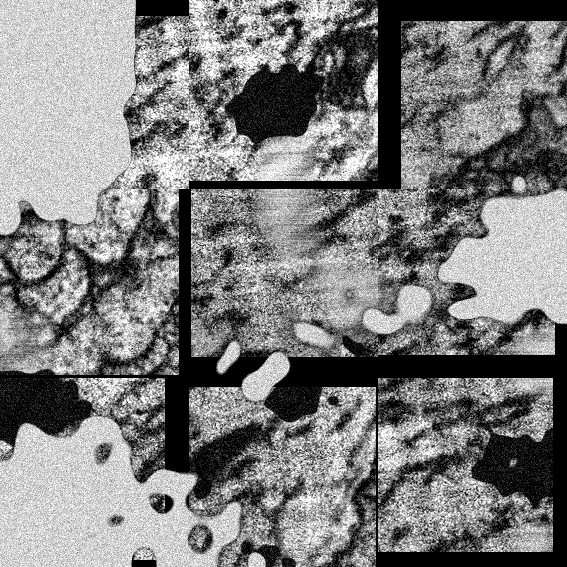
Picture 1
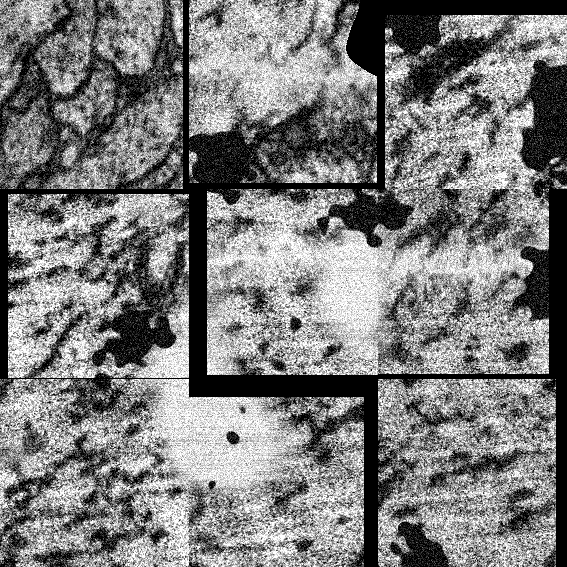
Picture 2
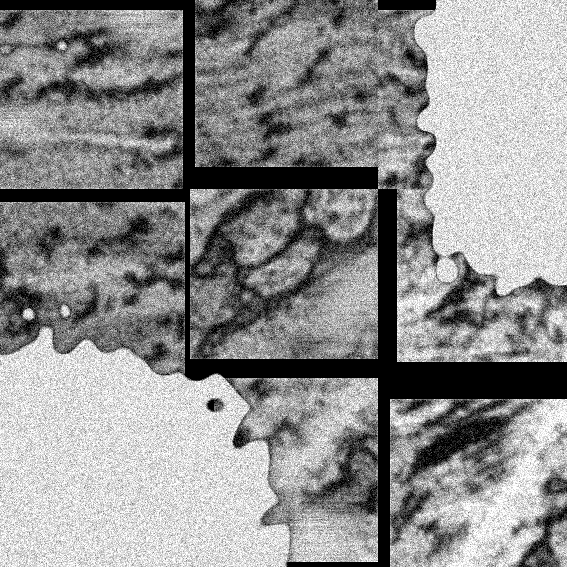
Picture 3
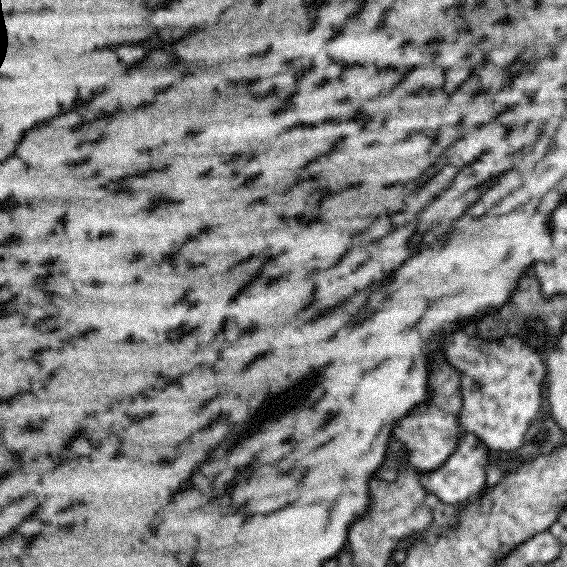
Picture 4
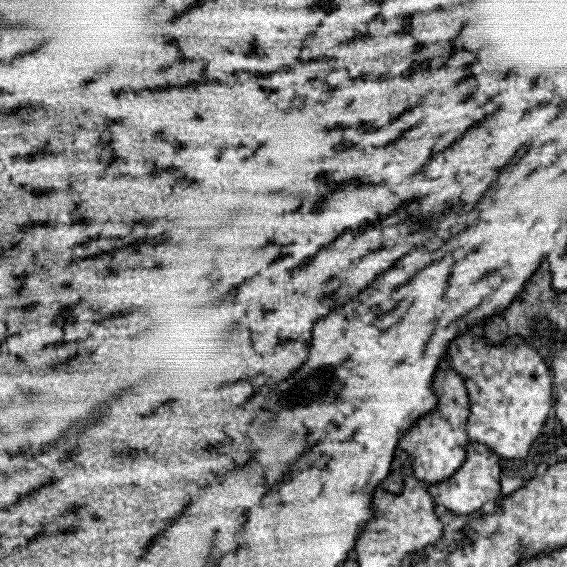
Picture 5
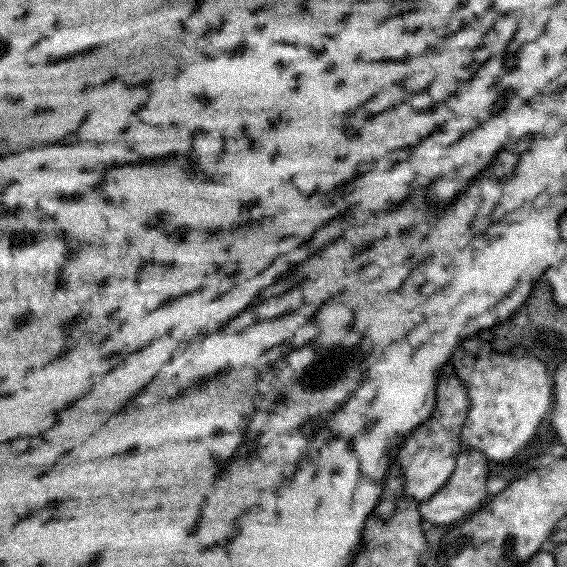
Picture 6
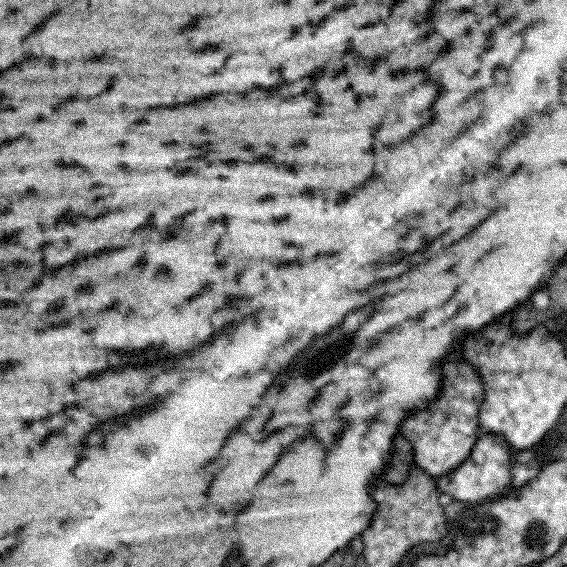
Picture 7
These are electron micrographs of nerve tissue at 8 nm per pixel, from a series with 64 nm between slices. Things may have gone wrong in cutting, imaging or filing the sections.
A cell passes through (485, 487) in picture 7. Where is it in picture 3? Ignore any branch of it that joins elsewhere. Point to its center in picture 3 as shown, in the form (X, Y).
(290, 269)

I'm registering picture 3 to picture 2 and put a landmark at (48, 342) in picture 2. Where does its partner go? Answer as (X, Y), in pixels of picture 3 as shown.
(430, 340)

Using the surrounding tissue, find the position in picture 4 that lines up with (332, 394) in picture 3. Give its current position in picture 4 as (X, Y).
(525, 197)

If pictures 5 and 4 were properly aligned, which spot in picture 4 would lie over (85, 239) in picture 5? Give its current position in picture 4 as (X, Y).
(78, 248)

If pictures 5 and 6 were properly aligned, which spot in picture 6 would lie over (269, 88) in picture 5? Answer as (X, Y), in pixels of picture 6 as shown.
(260, 63)

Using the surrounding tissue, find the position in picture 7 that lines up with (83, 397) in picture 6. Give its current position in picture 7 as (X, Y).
(62, 387)

